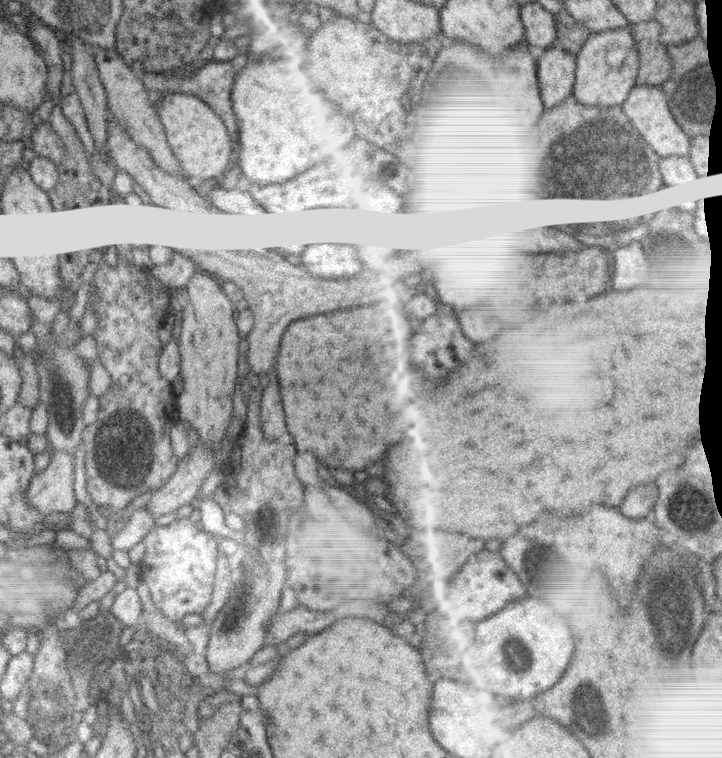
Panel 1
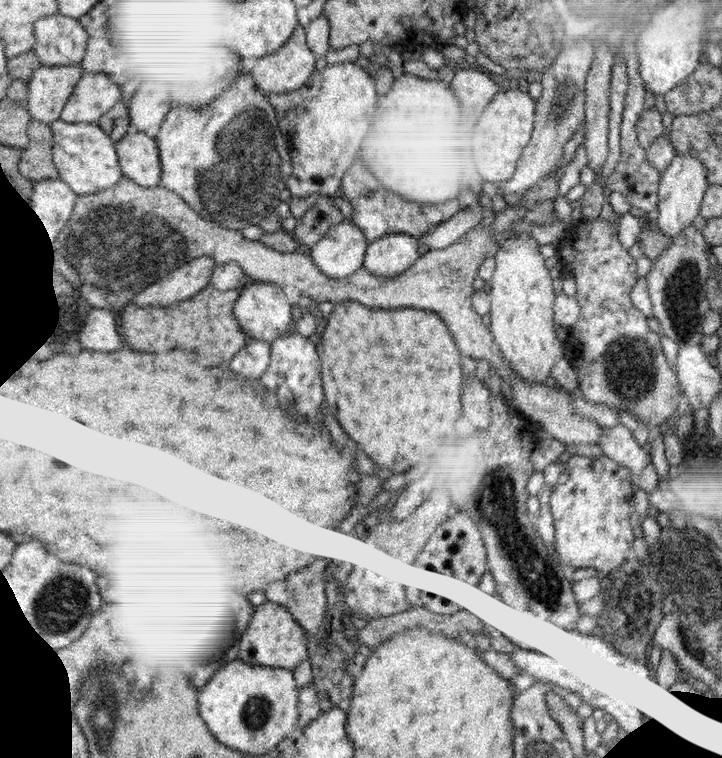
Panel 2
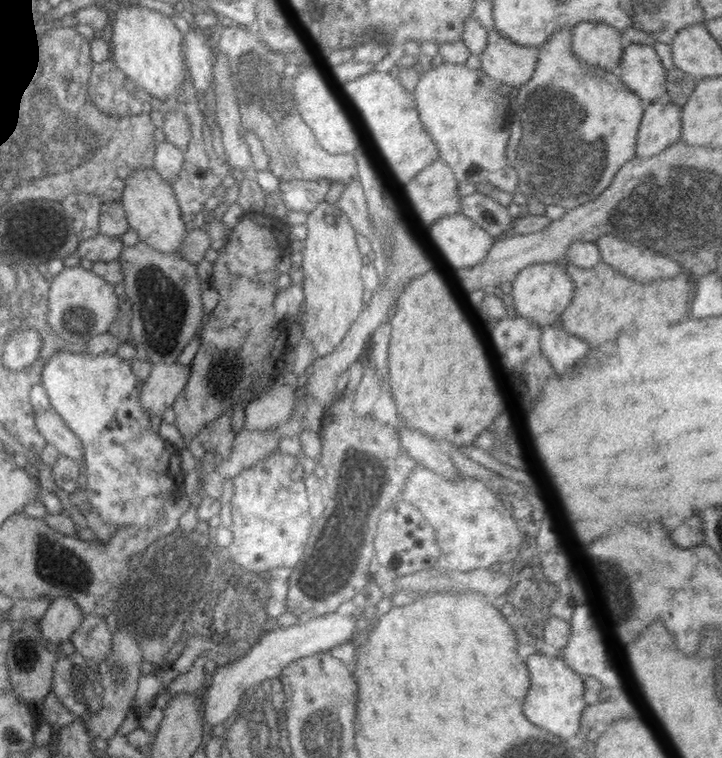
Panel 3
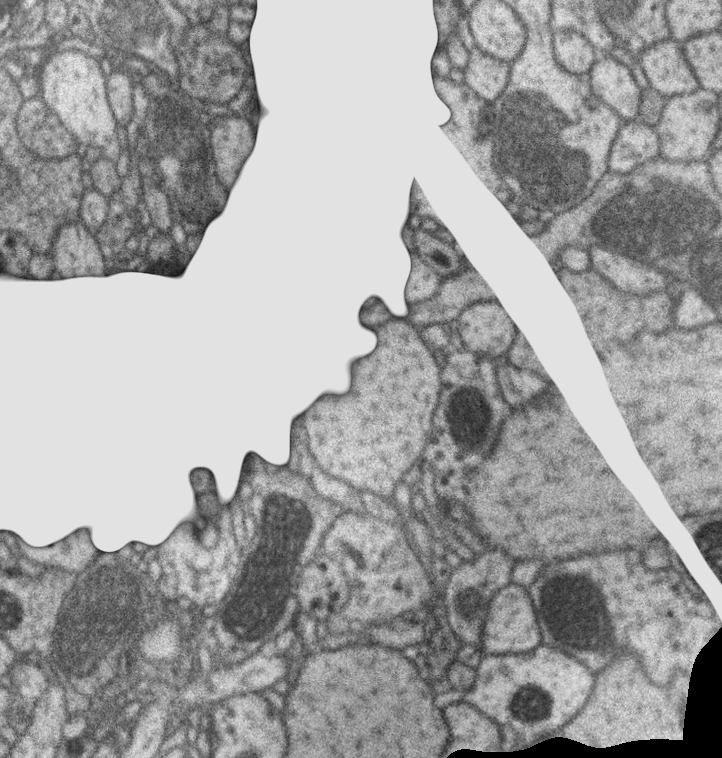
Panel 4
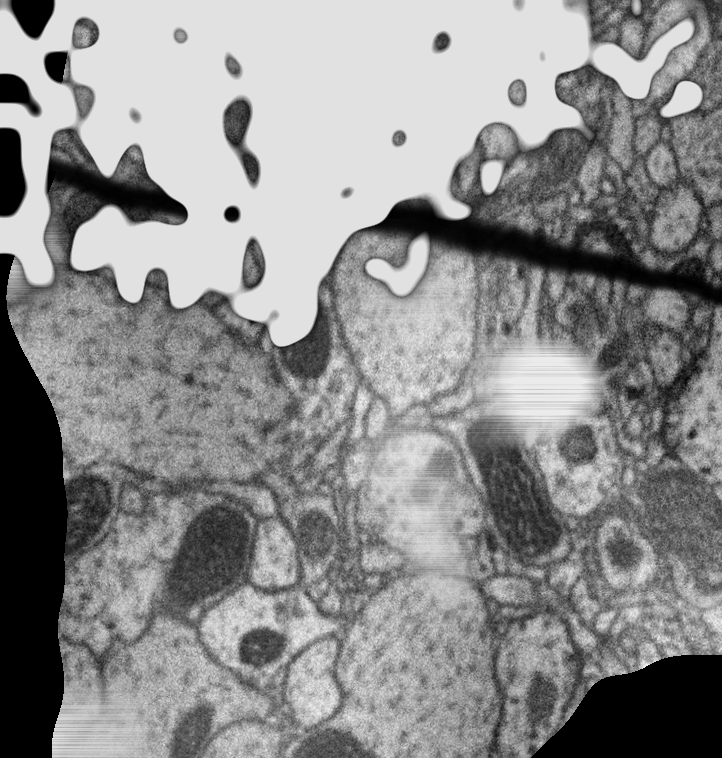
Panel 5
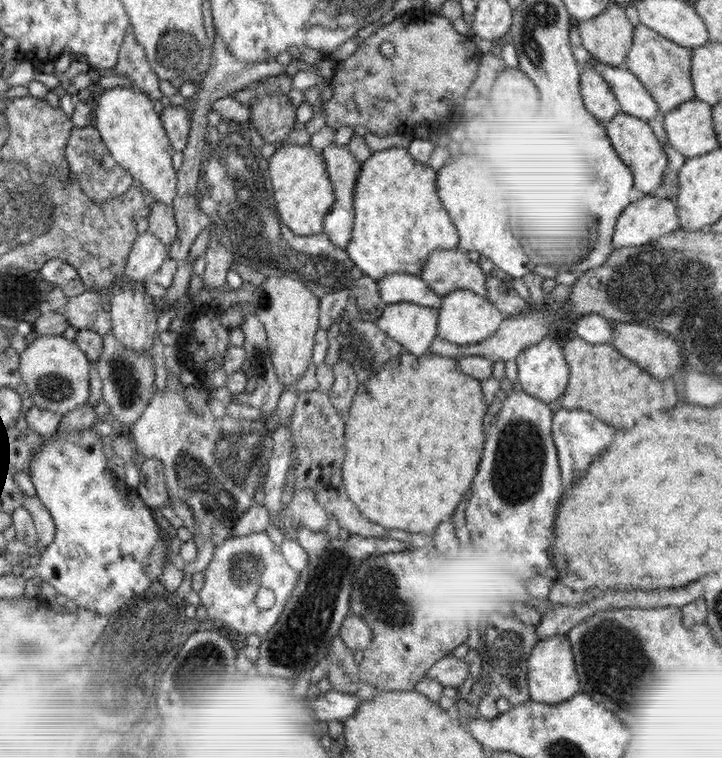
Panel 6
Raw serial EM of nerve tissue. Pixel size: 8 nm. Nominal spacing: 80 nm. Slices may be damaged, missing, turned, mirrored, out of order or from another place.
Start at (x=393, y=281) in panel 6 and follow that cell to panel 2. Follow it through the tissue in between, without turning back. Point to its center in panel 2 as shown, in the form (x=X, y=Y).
(x=445, y=235)

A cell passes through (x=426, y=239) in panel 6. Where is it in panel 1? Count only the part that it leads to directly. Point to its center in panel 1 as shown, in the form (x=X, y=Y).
(x=286, y=126)

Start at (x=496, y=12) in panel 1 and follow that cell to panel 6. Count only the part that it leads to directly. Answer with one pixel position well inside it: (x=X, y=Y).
(x=599, y=99)

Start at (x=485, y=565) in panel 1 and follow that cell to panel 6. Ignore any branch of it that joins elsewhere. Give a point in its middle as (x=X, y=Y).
(x=552, y=678)

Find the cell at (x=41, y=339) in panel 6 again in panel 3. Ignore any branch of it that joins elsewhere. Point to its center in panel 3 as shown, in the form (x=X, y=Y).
(x=82, y=305)

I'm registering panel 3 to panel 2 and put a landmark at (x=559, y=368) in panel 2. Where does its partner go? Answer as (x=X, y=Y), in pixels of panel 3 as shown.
(x=294, y=358)

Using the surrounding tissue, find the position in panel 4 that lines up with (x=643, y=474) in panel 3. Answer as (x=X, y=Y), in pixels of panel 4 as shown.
(x=607, y=496)

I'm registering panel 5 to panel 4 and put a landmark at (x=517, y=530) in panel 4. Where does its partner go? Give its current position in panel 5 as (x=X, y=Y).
(x=271, y=455)

